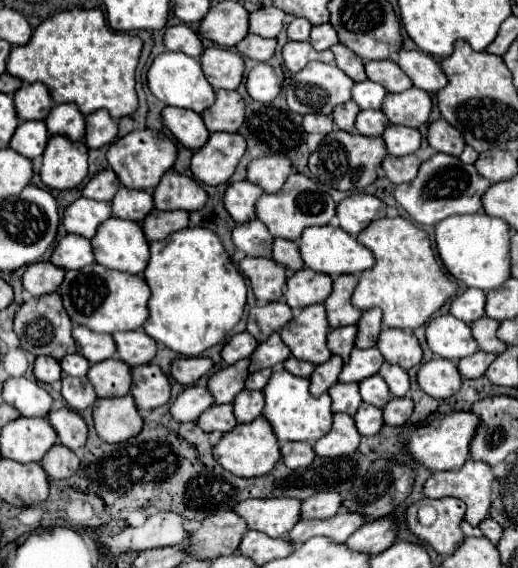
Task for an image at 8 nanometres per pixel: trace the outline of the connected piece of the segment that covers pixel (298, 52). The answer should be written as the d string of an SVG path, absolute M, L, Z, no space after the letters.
M288 41L282 49L284 65L292 71L298 73L302 67L306 67L310 61L322 61L322 63L334 63L332 51L314 51L314 47L308 41Z

